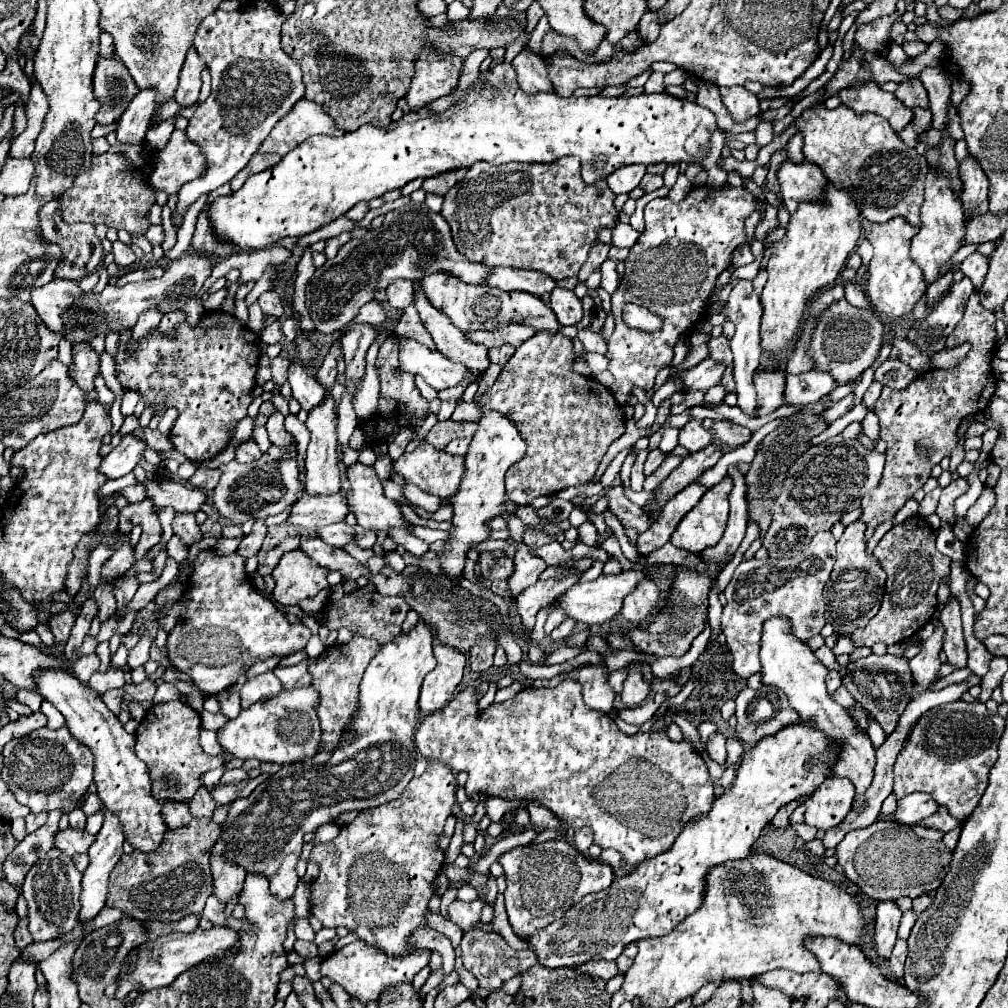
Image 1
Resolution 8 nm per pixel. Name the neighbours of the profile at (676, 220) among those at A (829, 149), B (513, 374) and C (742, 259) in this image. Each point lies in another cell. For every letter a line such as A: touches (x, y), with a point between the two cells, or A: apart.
A: apart
B: touches (614, 398)
C: touches (733, 250)

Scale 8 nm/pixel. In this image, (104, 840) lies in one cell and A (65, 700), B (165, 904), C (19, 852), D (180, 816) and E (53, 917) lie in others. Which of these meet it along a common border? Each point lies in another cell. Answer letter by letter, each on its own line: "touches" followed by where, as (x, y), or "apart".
A: touches (119, 821)
B: touches (108, 879)
C: apart
D: apart
E: touches (80, 897)

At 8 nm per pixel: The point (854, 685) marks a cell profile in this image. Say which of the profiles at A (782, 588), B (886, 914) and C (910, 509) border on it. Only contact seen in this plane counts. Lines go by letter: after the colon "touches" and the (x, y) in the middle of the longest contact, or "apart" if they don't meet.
A: apart
B: apart
C: apart

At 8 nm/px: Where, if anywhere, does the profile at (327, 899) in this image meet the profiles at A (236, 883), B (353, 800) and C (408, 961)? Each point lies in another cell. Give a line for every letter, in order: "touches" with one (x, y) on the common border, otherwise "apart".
A: apart
B: touches (381, 804)
C: touches (384, 951)

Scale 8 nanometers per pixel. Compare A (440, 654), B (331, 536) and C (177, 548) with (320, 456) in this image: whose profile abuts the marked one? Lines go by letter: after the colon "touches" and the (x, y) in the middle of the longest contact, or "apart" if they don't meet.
A: apart
B: apart
C: apart

